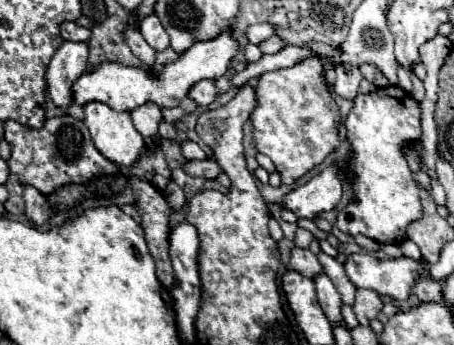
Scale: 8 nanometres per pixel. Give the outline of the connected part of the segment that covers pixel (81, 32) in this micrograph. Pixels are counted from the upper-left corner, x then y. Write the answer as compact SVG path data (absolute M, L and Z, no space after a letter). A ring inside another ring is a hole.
M64 22L64 24L60 26L60 34L62 34L64 40L72 40L72 42L88 40L88 38L90 38L90 30L78 26L76 22Z

